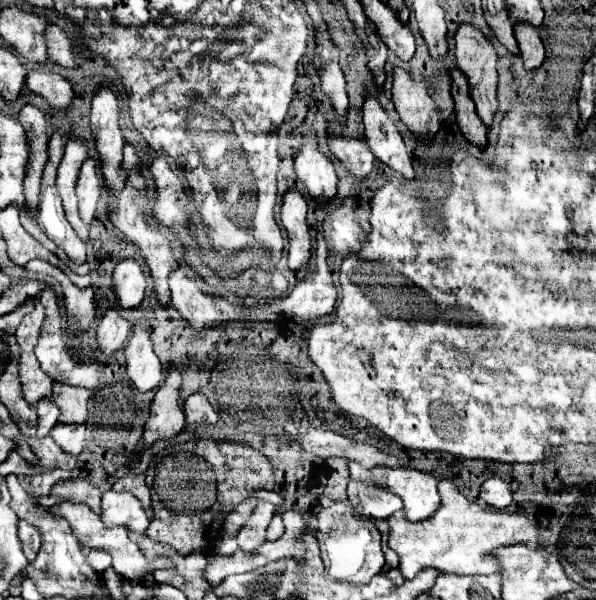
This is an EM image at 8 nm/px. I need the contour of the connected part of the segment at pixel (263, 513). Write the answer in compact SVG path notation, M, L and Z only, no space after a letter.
M268 501L258 503L258 507L254 509L248 523L238 531L238 543L240 543L242 551L252 553L266 541L266 527L274 515L274 509L276 507Z

